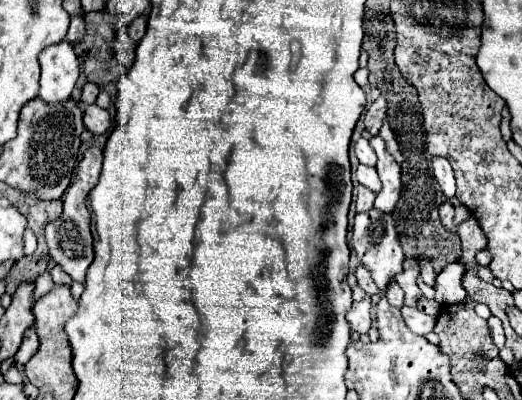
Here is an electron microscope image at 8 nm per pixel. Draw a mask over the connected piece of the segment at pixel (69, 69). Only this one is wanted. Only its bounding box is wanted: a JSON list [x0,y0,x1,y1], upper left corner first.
[40,41,80,103]

